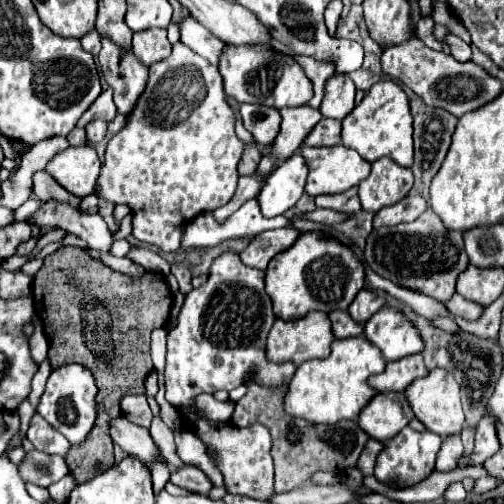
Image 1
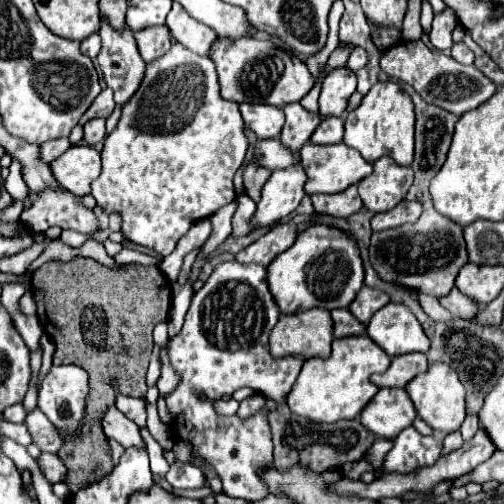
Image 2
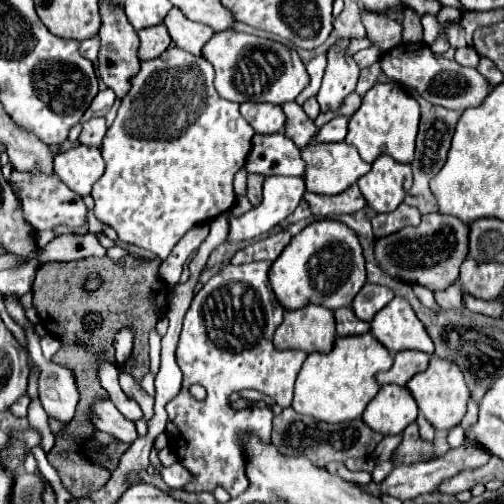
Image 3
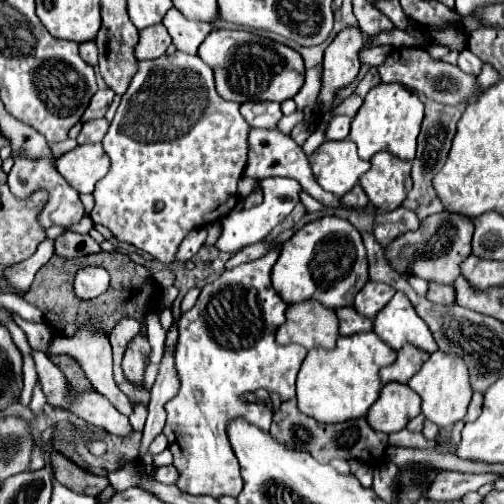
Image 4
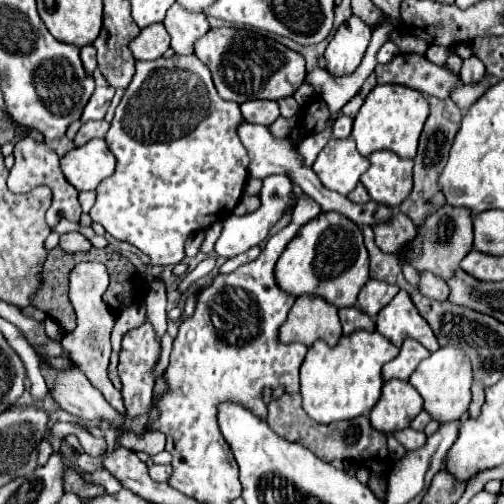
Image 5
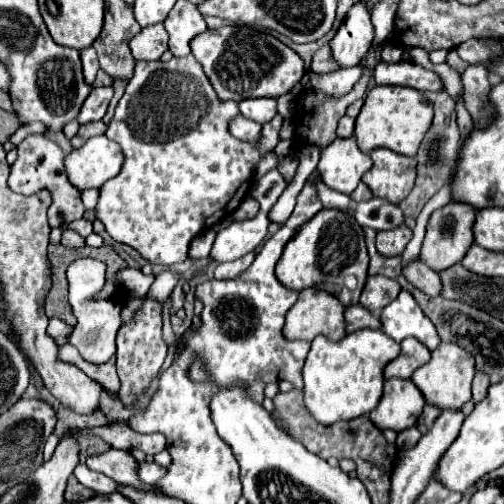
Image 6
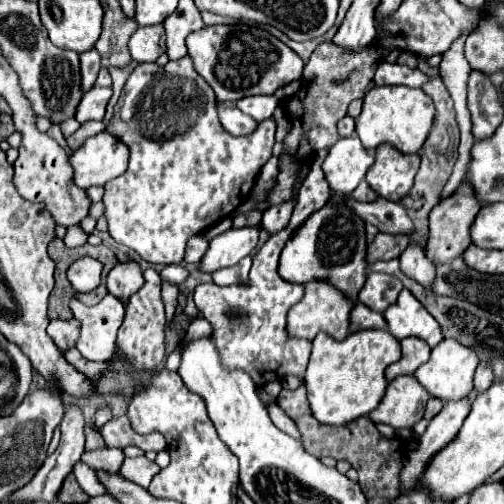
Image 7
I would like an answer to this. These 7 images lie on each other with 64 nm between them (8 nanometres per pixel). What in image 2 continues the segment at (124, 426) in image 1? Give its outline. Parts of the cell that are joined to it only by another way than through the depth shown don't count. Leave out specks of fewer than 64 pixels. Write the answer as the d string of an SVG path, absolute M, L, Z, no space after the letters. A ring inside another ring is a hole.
M108 408L108 412L104 414L104 420L102 420L102 430L108 438L114 438L118 440L124 448L130 448L130 446L144 446L144 440L138 432L138 426L128 420L120 410L116 408Z

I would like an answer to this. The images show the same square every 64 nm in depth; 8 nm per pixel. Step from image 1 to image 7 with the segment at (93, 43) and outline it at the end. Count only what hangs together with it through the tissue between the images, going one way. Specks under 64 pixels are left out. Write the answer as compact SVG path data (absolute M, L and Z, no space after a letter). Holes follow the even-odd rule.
M96 50L82 52L80 54L80 64L82 64L82 88L84 88L84 92L88 92L94 86L98 70L100 70L100 56L98 56L98 52Z

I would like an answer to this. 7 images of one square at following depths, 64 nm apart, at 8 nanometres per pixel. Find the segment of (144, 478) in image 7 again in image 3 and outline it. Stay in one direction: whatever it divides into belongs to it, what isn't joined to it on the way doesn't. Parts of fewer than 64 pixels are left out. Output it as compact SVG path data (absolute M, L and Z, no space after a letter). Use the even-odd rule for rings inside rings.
M178 462L168 468L162 468L160 474L162 474L162 480L168 484L168 488L182 488L190 480L188 470L182 468Z

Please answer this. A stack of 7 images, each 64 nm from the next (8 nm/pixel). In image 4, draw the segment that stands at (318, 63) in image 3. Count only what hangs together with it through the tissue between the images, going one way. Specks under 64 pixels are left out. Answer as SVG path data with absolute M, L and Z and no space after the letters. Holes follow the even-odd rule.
M322 66L306 70L306 82L300 88L300 92L294 96L294 102L298 104L298 110L304 110L306 106L310 106L310 104L314 104L318 100L320 76L322 76Z

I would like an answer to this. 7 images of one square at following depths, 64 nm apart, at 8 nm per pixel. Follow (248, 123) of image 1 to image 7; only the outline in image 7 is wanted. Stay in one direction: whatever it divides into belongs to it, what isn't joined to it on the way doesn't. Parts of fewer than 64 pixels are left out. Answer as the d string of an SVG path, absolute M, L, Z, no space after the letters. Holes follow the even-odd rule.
M246 96L244 100L238 100L236 106L244 114L252 116L256 122L262 122L262 120L270 118L272 112L276 110L278 98L276 96Z

